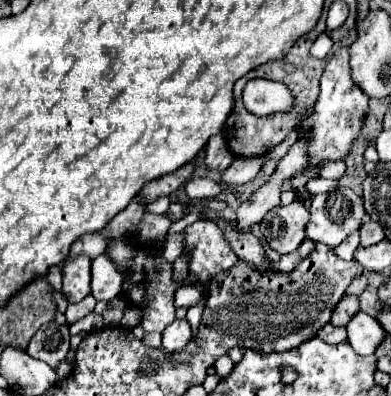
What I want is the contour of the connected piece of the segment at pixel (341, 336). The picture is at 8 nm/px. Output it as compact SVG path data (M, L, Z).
M333 324L329 326L323 326L323 330L317 332L317 336L329 344L339 344L339 342L345 342L347 340L347 330L345 328L335 328Z

